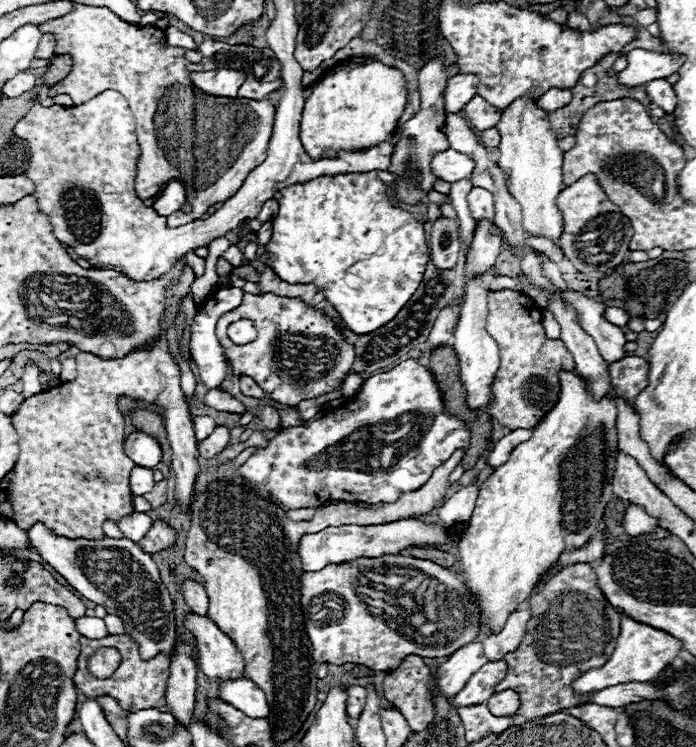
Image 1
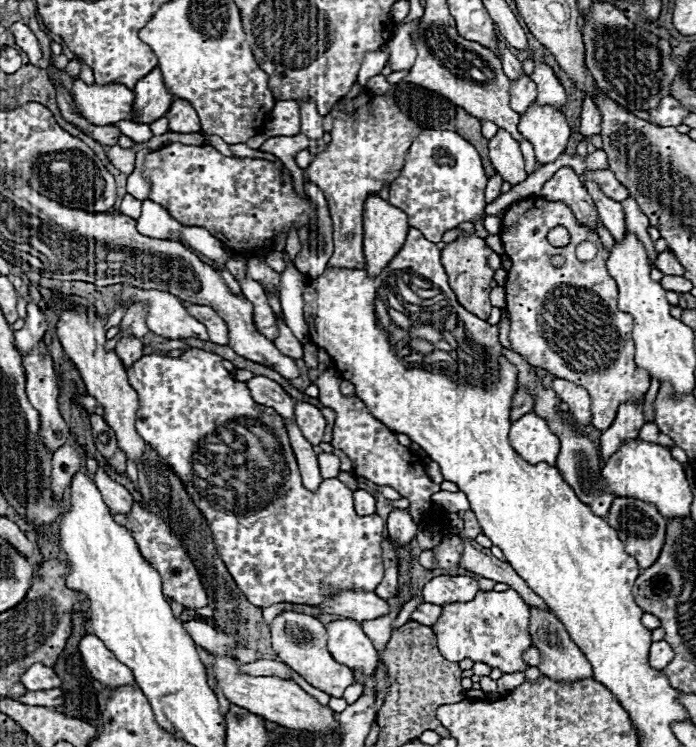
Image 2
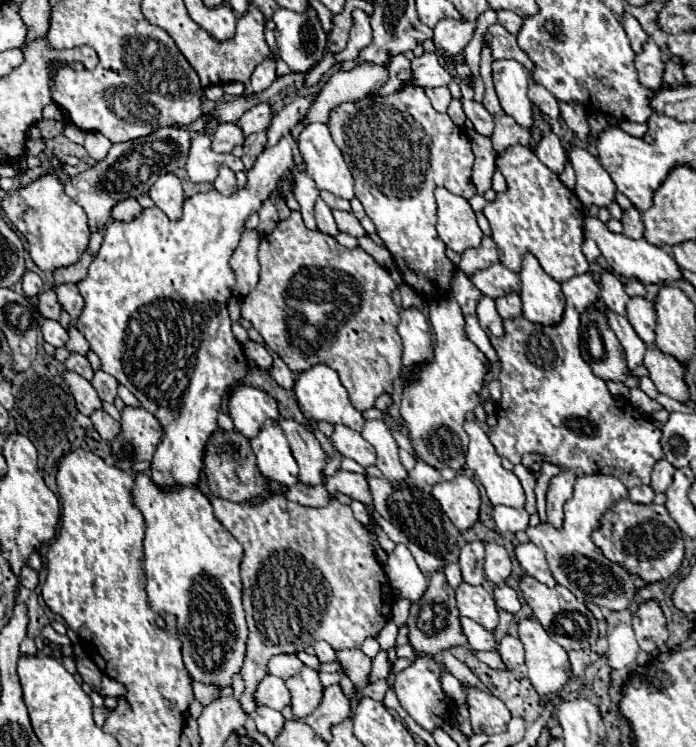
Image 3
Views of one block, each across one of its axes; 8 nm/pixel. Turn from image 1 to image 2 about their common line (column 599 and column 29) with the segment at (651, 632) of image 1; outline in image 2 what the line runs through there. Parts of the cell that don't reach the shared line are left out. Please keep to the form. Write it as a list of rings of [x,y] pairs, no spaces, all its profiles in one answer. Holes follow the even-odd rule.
[[[34,664],[30,666],[24,674],[22,674],[22,684],[32,690],[32,692],[38,692],[38,690],[50,690],[50,688],[60,688],[60,678],[54,674],[52,668],[46,668],[42,664]]]

